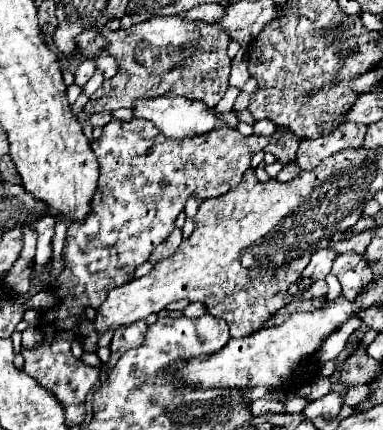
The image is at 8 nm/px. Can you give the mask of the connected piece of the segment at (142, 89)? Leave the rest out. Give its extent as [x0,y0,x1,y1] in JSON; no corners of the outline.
[75,17,231,115]

